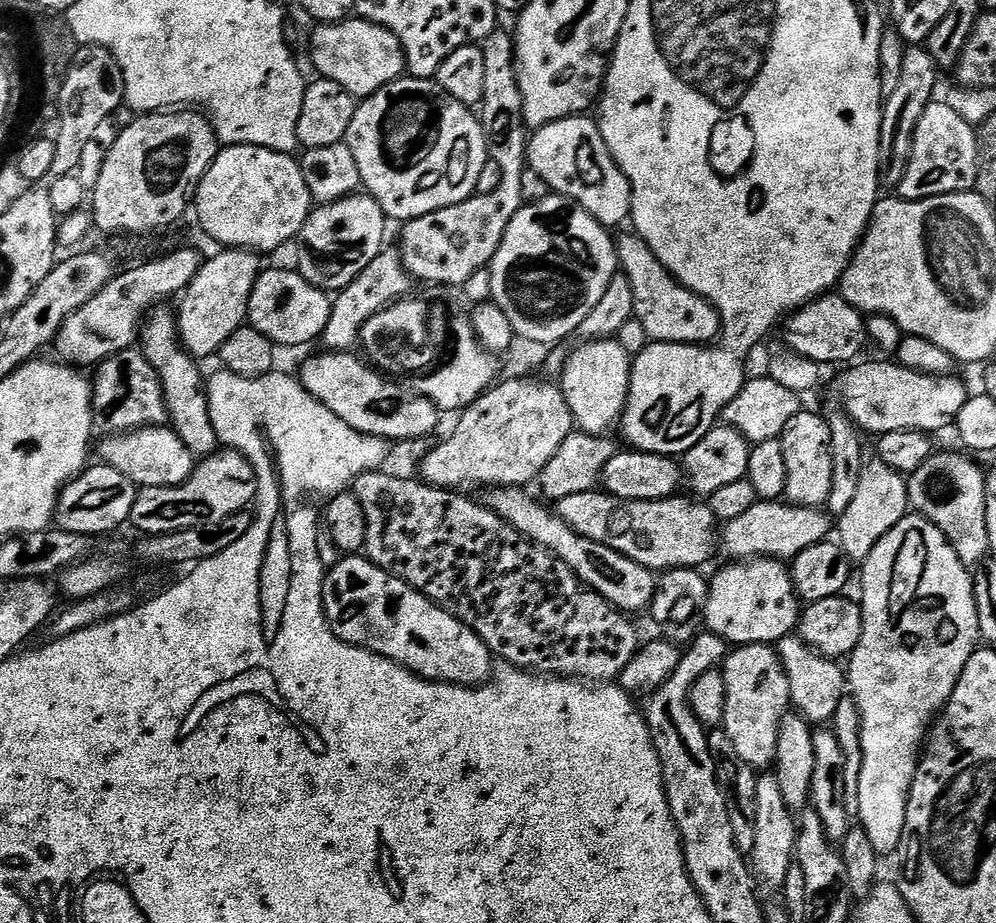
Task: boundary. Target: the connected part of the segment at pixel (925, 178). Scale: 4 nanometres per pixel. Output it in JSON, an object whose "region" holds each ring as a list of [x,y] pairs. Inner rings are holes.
{"region":[[[933,102],[916,124],[908,165],[900,179],[899,199],[925,200],[942,194],[971,192],[976,186],[977,170],[976,128],[944,102]]]}

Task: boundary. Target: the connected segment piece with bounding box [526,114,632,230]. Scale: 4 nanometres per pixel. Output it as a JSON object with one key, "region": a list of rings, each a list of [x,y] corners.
{"region":[[[587,115],[567,116],[565,120],[559,120],[553,124],[545,124],[543,128],[535,129],[531,133],[526,145],[527,163],[547,182],[553,193],[567,196],[575,204],[588,211],[599,224],[605,228],[615,229],[615,224],[620,224],[632,215],[632,184],[622,170],[612,160],[608,153],[606,142],[600,133],[600,125],[595,119],[587,120]]]}

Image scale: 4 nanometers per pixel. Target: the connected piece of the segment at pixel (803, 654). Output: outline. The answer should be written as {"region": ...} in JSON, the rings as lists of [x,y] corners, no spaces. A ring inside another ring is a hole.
{"region":[[[798,634],[784,636],[774,646],[780,655],[784,674],[790,684],[791,707],[813,726],[824,726],[831,721],[838,702],[846,698],[846,672],[837,661],[821,656]]]}

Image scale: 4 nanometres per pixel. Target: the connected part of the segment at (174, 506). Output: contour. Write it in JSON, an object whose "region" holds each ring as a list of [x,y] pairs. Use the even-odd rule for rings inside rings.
{"region":[[[228,446],[203,457],[193,467],[190,478],[178,486],[140,488],[136,494],[134,510],[130,510],[130,524],[135,531],[145,532],[148,536],[190,530],[194,526],[211,526],[214,522],[222,522],[222,518],[230,518],[230,514],[245,511],[249,507],[248,503],[255,501],[257,496],[256,472],[252,469],[251,462],[235,447]]]}

